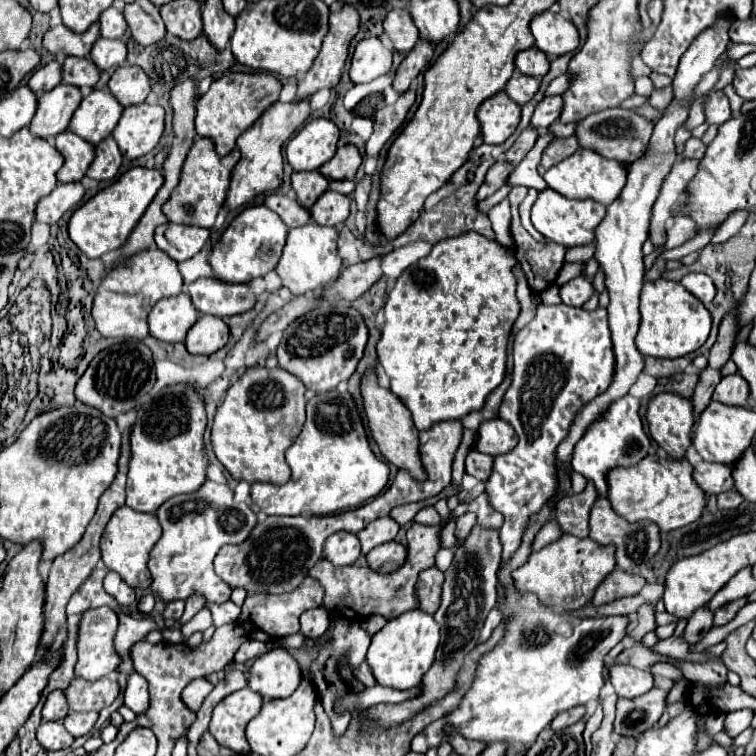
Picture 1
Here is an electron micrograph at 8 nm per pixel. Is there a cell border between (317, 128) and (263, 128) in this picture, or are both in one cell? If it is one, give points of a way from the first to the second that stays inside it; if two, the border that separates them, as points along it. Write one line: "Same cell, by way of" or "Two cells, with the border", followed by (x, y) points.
Two cells, with the border (286, 161), (284, 158), (285, 144), (312, 116)

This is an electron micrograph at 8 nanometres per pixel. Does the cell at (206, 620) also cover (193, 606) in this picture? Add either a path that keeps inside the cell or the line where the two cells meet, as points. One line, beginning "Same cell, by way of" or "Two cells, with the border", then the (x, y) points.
Two cells, with the border (179, 626), (189, 623), (204, 608)

